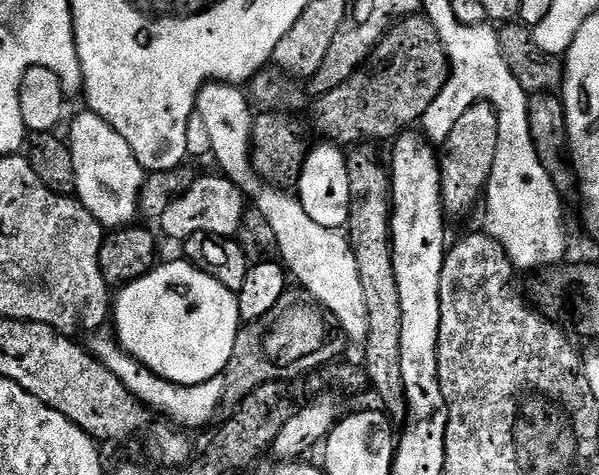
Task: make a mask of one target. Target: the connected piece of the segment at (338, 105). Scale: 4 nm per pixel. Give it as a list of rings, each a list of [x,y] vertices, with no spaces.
[[[426,16],[404,18],[389,30],[387,36],[376,45],[372,55],[357,68],[354,76],[346,80],[346,84],[338,84],[334,92],[319,95],[316,126],[332,144],[360,144],[365,140],[372,140],[368,138],[396,140],[400,135],[411,131],[415,127],[415,122],[417,125],[423,119],[424,113],[432,107],[434,100],[447,84],[449,73],[448,54],[432,21]]]

